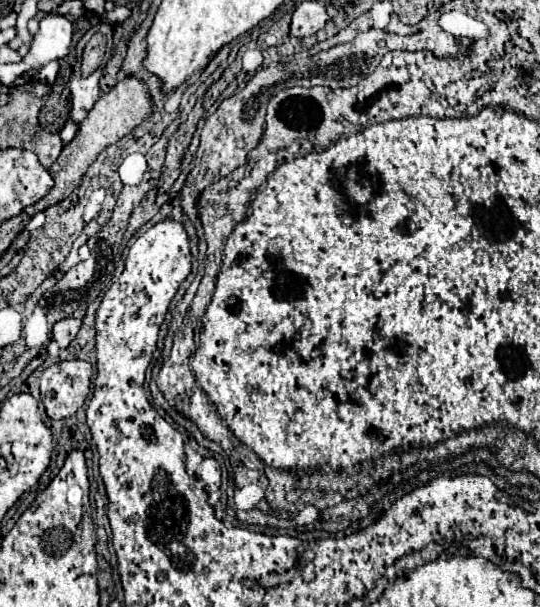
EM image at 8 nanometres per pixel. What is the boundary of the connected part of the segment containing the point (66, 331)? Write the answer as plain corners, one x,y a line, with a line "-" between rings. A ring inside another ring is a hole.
65,317
53,325
53,339
59,343
59,347
65,349
77,337
79,327
81,327
81,319

